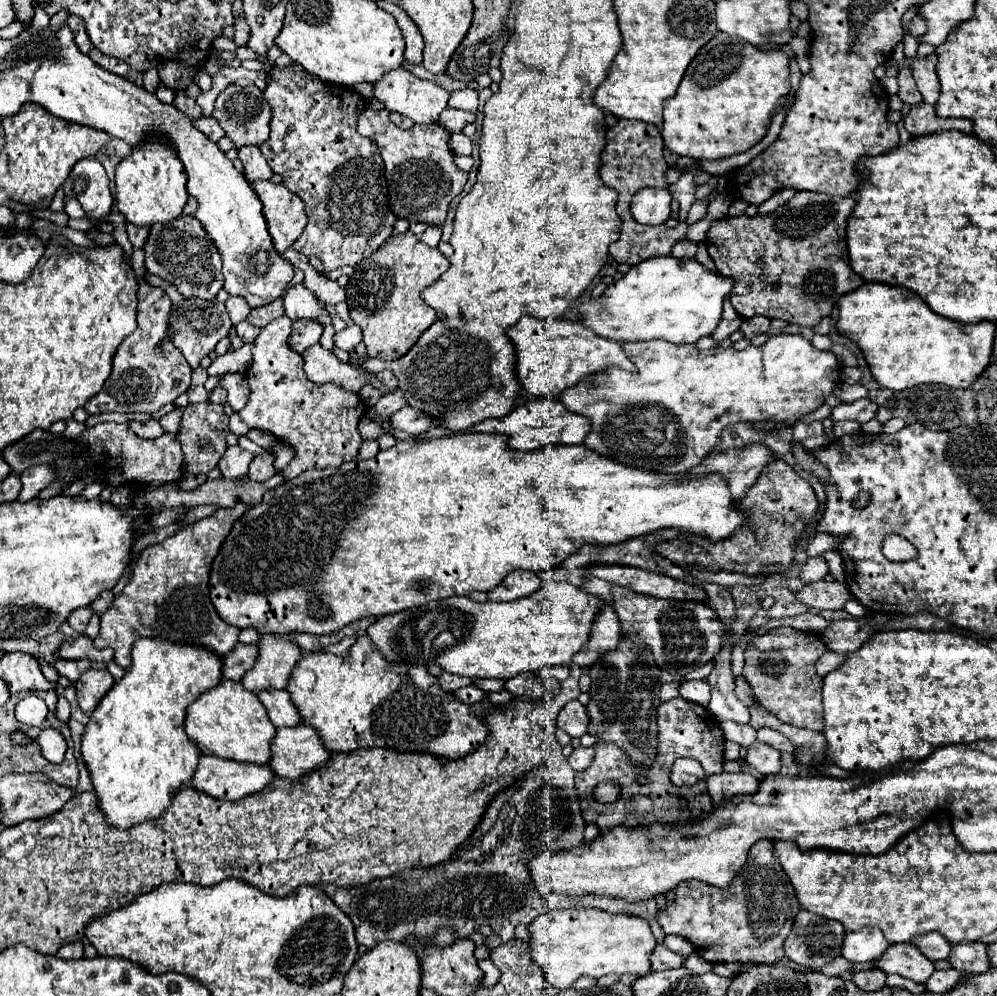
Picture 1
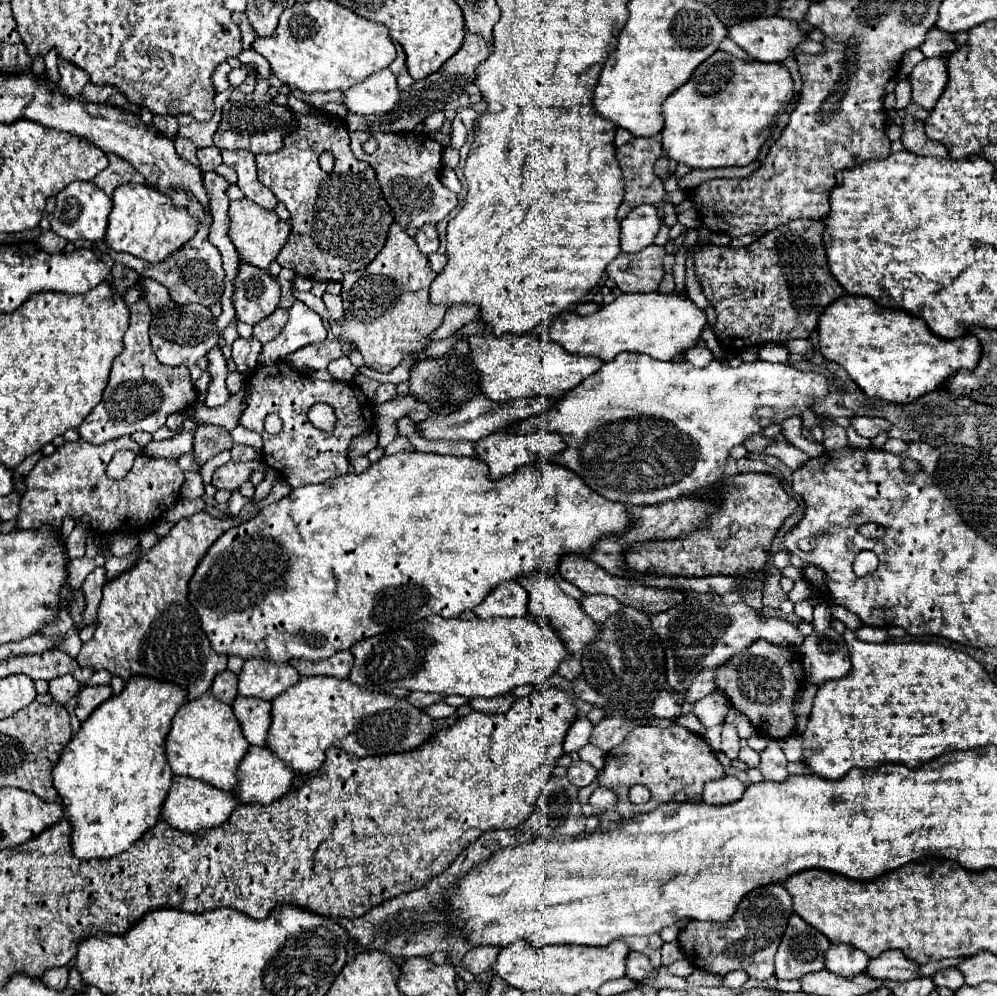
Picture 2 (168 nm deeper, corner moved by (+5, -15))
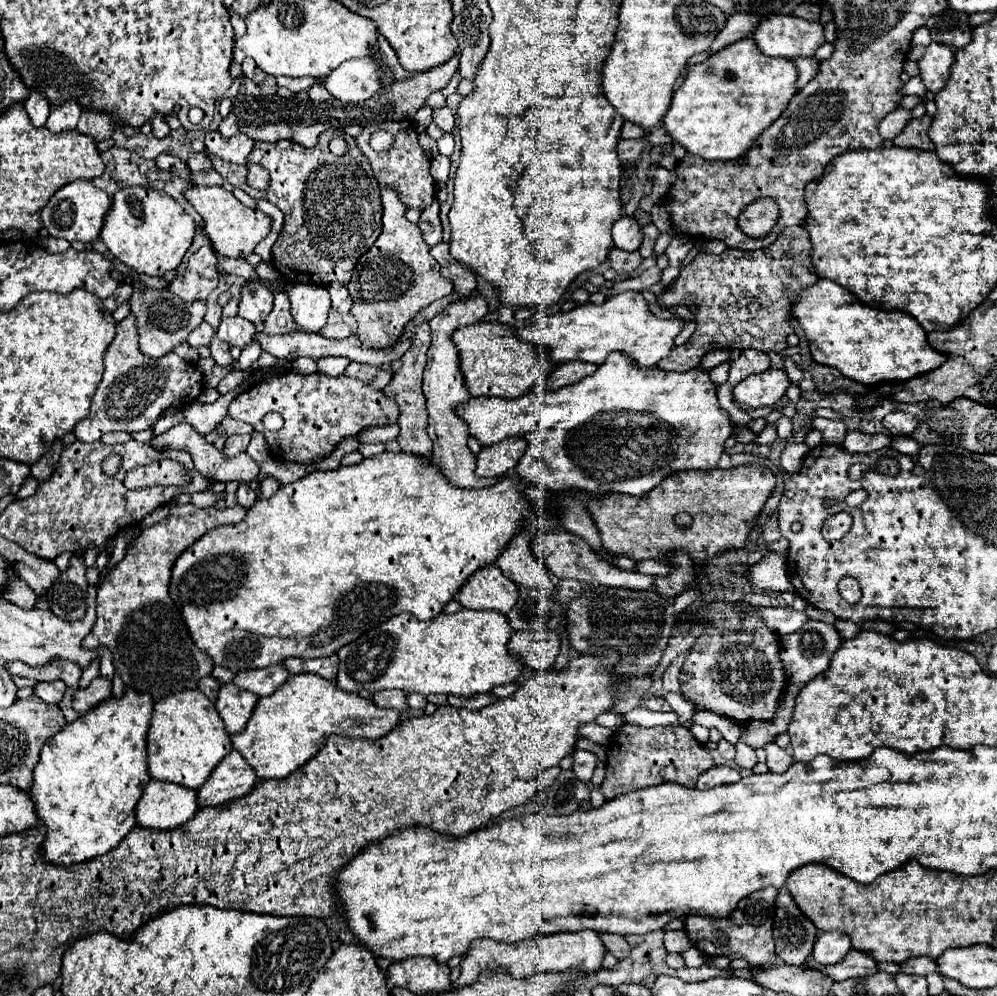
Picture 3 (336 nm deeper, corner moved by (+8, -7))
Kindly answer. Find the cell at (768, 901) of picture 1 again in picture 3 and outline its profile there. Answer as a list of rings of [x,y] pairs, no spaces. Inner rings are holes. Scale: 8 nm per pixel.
[[[774,887],[756,891],[754,895],[742,899],[736,911],[730,917],[704,917],[690,915],[686,917],[686,933],[692,945],[708,957],[740,957],[752,963],[752,967],[770,967],[776,959],[774,939],[772,939],[772,923],[774,923],[774,901],[778,891]]]

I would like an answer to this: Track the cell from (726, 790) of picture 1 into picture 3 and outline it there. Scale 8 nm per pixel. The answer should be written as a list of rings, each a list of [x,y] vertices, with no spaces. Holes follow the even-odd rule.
[[[712,767],[708,771],[704,771],[698,779],[698,785],[696,789],[712,789],[712,787],[718,787],[718,785],[730,785],[730,783],[736,783],[740,781],[740,773],[732,767]]]

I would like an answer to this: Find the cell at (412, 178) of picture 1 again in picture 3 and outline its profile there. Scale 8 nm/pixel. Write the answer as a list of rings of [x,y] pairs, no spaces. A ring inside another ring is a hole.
[[[388,121],[382,125],[386,131],[390,131],[396,139],[394,147],[390,151],[384,151],[384,153],[376,153],[372,147],[370,147],[370,135],[374,131],[378,131],[380,127],[378,125],[370,125],[366,127],[356,143],[360,147],[360,151],[368,157],[370,165],[372,165],[372,171],[378,179],[378,183],[384,183],[384,185],[390,185],[390,187],[396,187],[402,203],[408,207],[408,209],[426,209],[432,201],[434,201],[434,193],[436,193],[436,183],[430,175],[430,161],[428,157],[422,153],[420,145],[418,145],[418,135],[416,135],[416,129],[414,129],[414,123],[412,121]]]

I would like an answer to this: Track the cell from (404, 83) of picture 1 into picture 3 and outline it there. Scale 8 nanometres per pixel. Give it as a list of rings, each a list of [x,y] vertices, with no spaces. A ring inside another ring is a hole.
[[[370,57],[350,59],[348,63],[336,67],[336,71],[324,79],[324,87],[342,103],[362,103],[382,89],[376,63]]]

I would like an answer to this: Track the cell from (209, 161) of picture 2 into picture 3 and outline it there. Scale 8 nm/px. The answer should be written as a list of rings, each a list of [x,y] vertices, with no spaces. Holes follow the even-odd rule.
[[[192,153],[186,163],[192,171],[210,171],[210,159],[204,153]]]

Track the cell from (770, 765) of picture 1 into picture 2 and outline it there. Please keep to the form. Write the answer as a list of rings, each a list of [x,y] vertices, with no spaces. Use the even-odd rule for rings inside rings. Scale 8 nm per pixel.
[[[771,741],[765,751],[761,751],[759,771],[763,781],[785,781],[787,779],[787,759],[777,741]]]

